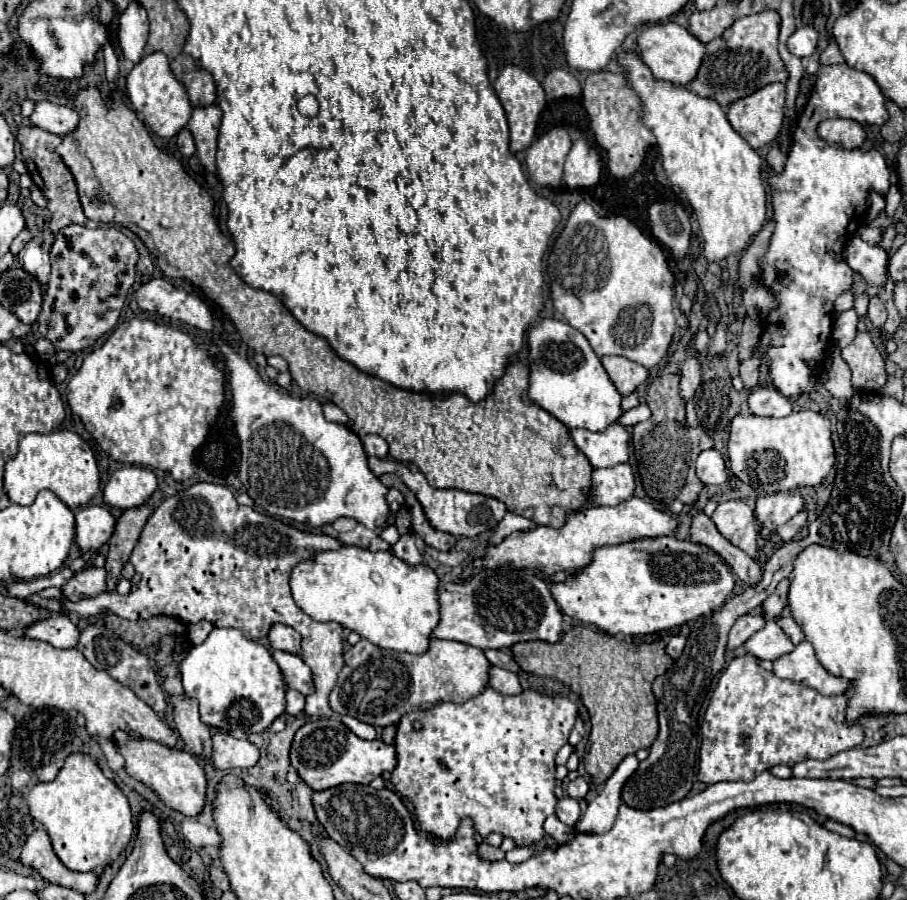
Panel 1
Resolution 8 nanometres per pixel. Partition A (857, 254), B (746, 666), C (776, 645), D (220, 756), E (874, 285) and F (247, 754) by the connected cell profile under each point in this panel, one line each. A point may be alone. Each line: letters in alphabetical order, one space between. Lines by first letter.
A E
B
C
D F

